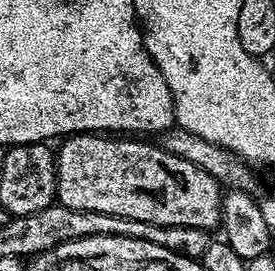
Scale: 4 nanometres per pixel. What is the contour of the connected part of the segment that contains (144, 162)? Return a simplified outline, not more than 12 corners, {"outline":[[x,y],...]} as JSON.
{"outline":[[69,136],[56,200],[212,230],[222,185],[144,138]]}

